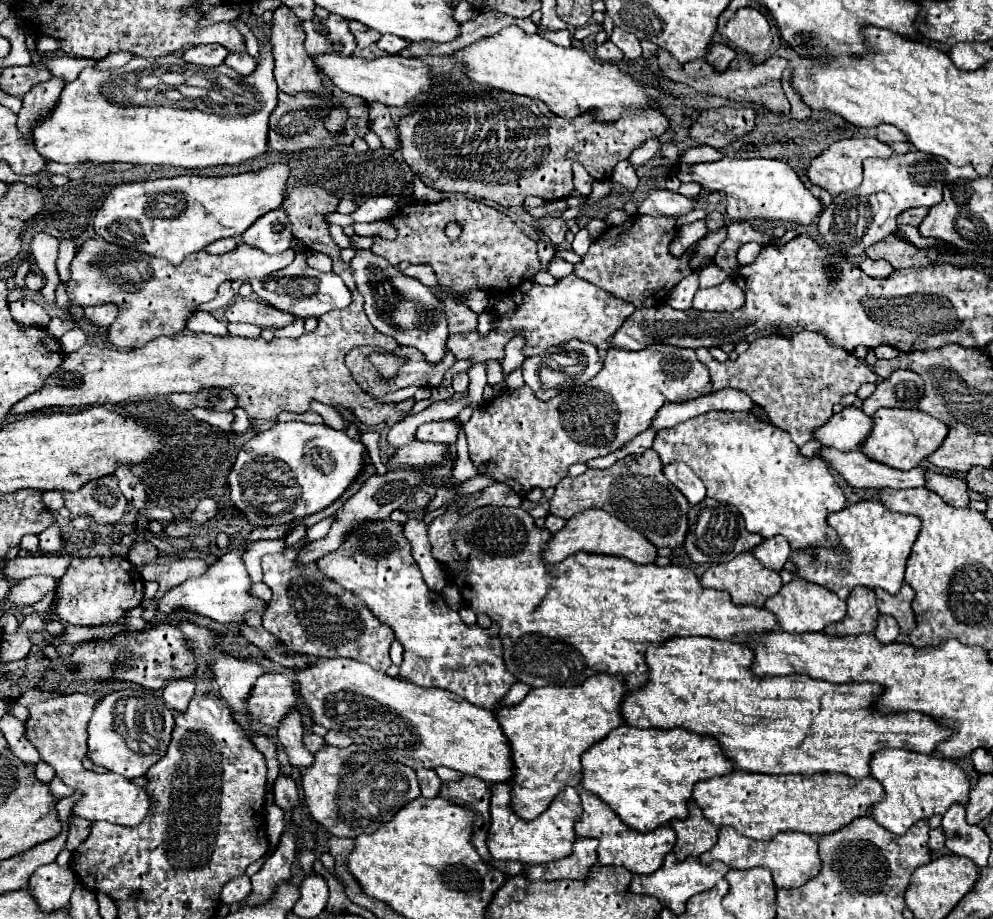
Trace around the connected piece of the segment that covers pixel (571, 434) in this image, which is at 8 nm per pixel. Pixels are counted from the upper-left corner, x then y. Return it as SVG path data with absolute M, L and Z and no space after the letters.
M654 344L652 348L644 348L638 352L632 350L616 350L610 348L604 358L604 368L596 378L588 384L560 392L556 398L542 402L534 396L528 386L520 390L512 390L496 396L494 400L480 406L470 422L464 424L464 432L468 436L470 460L480 468L480 474L494 478L510 486L520 498L526 496L532 488L550 488L556 486L562 478L568 476L568 468L576 462L588 462L598 456L606 456L626 442L630 442L640 432L648 430L656 412L668 402L688 402L700 396L714 392L708 366L702 364L696 354L688 348L672 348Z

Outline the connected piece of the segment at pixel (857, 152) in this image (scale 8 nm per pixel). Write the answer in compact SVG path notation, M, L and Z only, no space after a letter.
M850 138L850 140L840 140L840 142L834 142L830 144L820 156L816 156L810 166L806 168L806 176L812 184L828 190L832 196L840 194L840 192L846 192L846 190L854 190L860 186L860 180L862 180L862 162L864 158L870 158L870 156L876 156L876 158L890 158L894 152L888 144L880 142L878 138Z

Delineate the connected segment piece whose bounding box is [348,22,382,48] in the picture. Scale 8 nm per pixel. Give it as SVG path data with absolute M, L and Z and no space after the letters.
M348 22L350 30L358 42L358 48L368 48L370 44L374 44L376 40L380 40L380 32L372 30L372 28L364 28L364 24L356 24L356 22Z

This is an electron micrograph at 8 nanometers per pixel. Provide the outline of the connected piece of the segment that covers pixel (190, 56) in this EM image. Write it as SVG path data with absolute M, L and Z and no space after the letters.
M192 46L184 50L182 58L192 64L200 66L218 66L228 56L228 50L224 46Z

